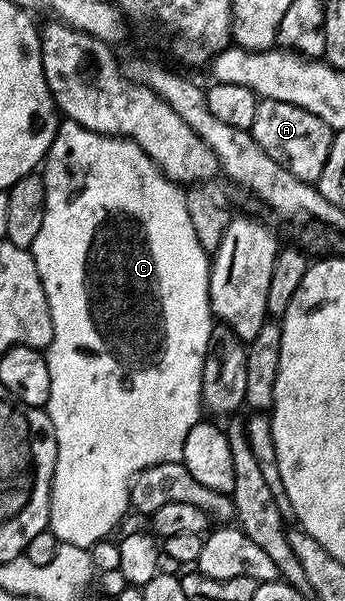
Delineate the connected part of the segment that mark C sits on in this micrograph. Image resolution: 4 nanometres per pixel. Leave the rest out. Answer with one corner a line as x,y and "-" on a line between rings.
62,121
59,122
58,132
48,149
40,174
46,186
44,221
40,225
40,233
36,233
36,241
32,241
32,245
28,250
31,257
36,261
36,273
40,273
40,281
44,285
44,297
48,297
48,309
52,313
52,341
44,349
44,354
48,361
48,377
52,377
52,389
48,389
48,401
44,410
50,416
52,425
56,429
56,445
58,448
56,449
56,469
54,470
52,489
50,490
50,525
48,529
58,539
59,544
67,543
68,545
76,545
89,549
94,543
99,543
100,540
113,536
115,534
113,532
114,526
125,517
126,511
129,512
131,510
130,480
152,465
182,462
184,441
188,438
188,429
192,429
192,425
196,425
203,418
201,374
204,371
205,354
208,353
209,337
216,324
214,310
210,308
210,265
212,259
204,249
204,245
200,245
200,237
196,237
196,225
192,225
192,213
188,213
186,191
179,184
169,179
167,175
164,175
162,170
152,161
152,157
148,157
148,153
144,153
144,149
140,149
138,143
125,137
101,135
92,129
84,129
84,125
79,123

